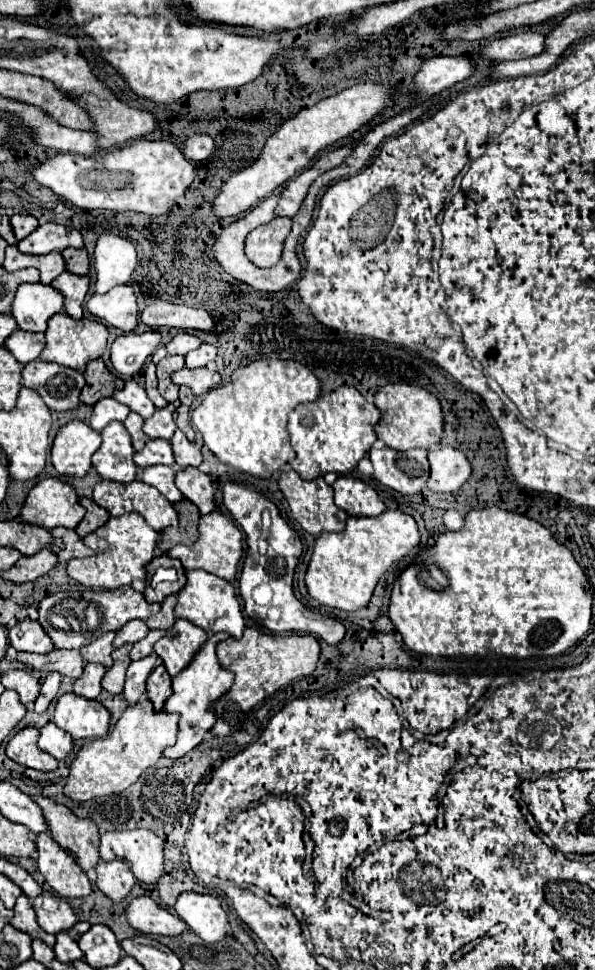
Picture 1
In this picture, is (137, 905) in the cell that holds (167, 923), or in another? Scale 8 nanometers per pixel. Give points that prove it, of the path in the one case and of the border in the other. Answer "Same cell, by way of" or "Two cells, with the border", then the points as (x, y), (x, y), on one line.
Same cell, by way of (150, 916)

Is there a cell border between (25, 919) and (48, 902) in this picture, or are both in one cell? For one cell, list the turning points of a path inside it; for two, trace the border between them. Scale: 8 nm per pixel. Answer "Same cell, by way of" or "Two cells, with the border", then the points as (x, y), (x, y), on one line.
Two cells, with the border (31, 900), (38, 925), (46, 933), (56, 936)

